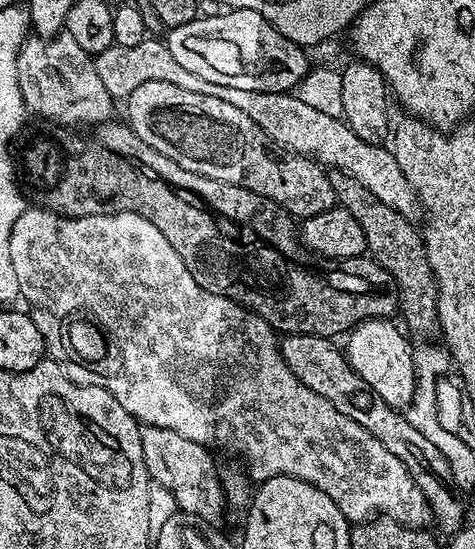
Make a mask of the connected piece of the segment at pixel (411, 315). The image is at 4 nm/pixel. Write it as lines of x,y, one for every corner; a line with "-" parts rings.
335,169
329,170
327,177
332,182
337,200
356,218
358,225
362,225
362,233
368,242
371,258
376,258
375,262
388,270
395,290
400,290
398,315
399,318
404,318
403,326
413,336
416,334
420,341
432,341
428,339
437,338
440,335
438,285
430,269
430,261
426,257
423,234
419,230
415,231
412,228
413,222
402,217
402,213
390,209
390,205
384,205
382,201
374,198
357,179
352,179

